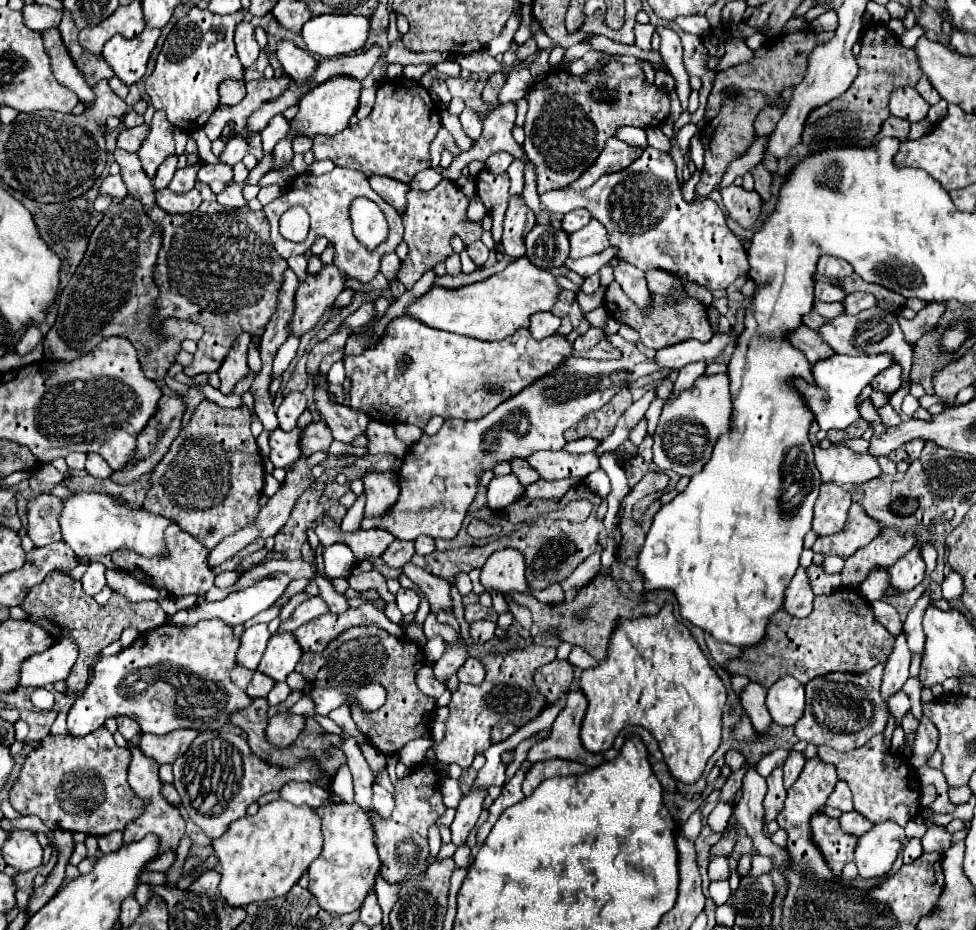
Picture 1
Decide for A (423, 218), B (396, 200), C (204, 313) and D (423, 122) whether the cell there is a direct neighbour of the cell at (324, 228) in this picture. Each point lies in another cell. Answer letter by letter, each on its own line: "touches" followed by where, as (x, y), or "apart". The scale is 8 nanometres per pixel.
A: touches (402, 225)
B: touches (381, 197)
C: touches (270, 238)
D: touches (353, 169)

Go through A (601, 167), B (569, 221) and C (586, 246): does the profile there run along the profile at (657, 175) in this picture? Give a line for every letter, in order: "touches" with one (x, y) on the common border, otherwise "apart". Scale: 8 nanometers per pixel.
A: touches (606, 173)
B: touches (578, 208)
C: touches (604, 227)

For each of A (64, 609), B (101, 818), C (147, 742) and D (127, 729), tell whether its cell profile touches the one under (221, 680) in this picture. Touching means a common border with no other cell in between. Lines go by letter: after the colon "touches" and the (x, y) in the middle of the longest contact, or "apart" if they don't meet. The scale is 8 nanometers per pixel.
A: touches (154, 628)
B: touches (86, 734)
C: touches (173, 731)
D: touches (132, 719)

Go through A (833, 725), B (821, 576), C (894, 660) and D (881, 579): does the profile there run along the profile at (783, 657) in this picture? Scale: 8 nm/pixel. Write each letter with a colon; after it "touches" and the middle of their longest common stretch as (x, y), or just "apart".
A: touches (844, 672)
B: touches (830, 592)
C: touches (891, 651)
D: touches (863, 595)

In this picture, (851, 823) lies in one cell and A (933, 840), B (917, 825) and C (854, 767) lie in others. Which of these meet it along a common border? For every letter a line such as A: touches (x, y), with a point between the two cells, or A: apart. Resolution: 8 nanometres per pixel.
A: apart
B: apart
C: touches (864, 815)

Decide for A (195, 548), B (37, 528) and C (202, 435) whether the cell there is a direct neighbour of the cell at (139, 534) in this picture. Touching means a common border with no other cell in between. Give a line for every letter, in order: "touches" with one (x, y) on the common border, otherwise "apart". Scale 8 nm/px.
A: touches (154, 556)
B: touches (59, 521)
C: touches (156, 513)

